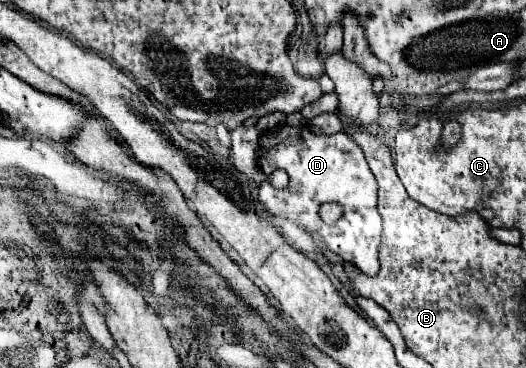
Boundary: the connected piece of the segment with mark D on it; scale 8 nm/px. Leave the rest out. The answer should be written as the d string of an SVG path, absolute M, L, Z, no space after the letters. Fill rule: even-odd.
M286 124L260 144L260 170L272 174L280 168L288 172L290 184L284 190L276 190L270 182L262 182L258 188L260 208L272 216L284 216L298 228L318 234L330 252L338 254L344 262L356 264L364 274L378 274L382 218L376 210L376 178L368 168L362 148L352 142L344 130L328 136L312 132L310 126ZM324 202L336 202L344 210L342 218L334 226L324 224L318 214Z

